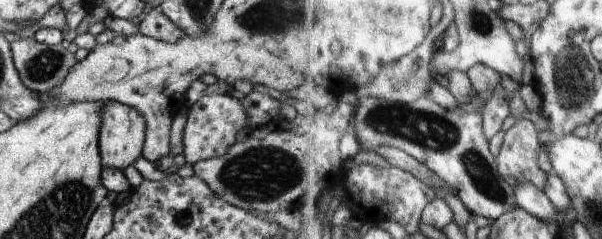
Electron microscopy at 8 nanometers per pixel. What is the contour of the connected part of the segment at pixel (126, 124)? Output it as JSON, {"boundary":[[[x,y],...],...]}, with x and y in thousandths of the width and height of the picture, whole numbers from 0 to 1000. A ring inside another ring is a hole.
{"boundary":[[[176,418],[168,448],[168,536],[164,540],[164,636],[168,686],[178,703],[206,715],[236,653],[241,594],[243,502],[239,485],[214,439],[193,418]]]}

